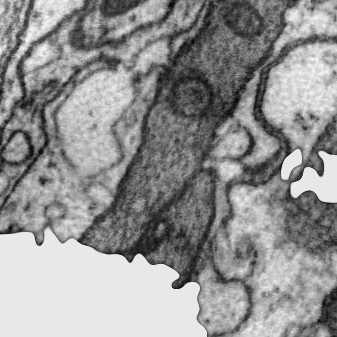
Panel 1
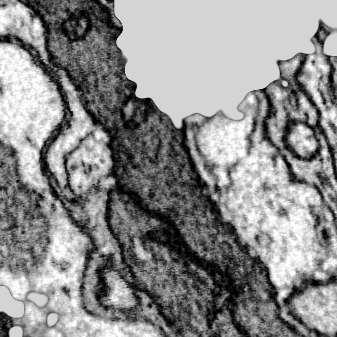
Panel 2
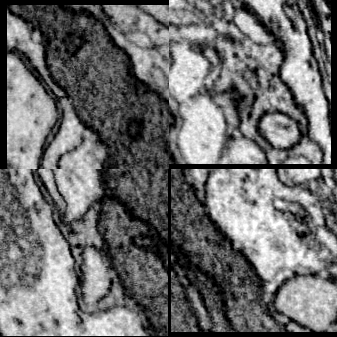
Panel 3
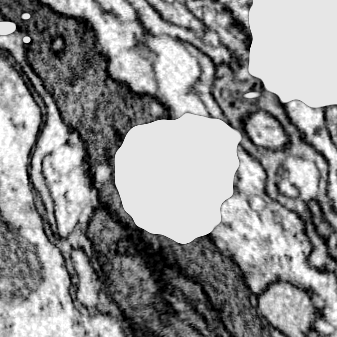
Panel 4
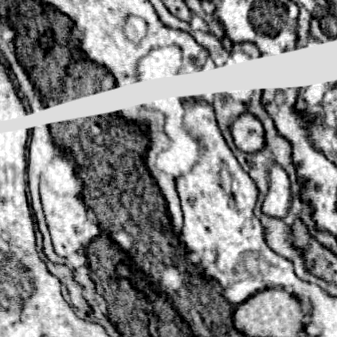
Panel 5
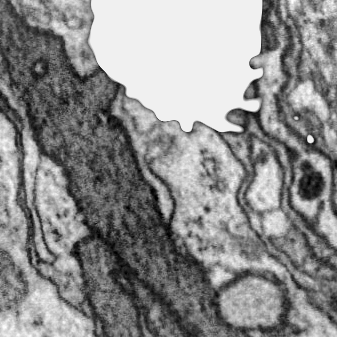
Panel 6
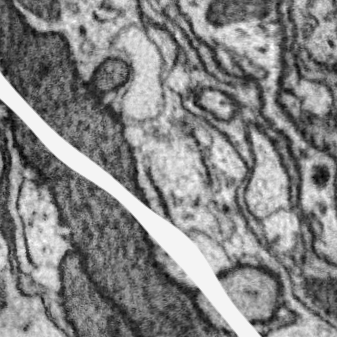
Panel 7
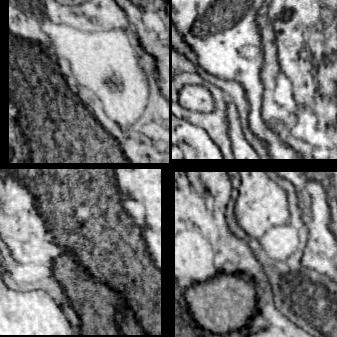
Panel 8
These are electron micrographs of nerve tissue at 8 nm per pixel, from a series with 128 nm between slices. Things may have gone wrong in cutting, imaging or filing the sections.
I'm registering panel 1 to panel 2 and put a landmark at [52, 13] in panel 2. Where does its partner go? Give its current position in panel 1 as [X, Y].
[279, 17]

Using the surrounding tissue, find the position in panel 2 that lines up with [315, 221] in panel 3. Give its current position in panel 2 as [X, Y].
[313, 226]

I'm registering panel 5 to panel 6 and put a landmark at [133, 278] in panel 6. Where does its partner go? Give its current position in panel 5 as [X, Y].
[134, 291]

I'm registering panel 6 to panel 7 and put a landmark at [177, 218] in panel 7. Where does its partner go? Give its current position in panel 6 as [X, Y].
[171, 222]

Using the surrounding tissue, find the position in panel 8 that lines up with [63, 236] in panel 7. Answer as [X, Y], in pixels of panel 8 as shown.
[60, 234]

